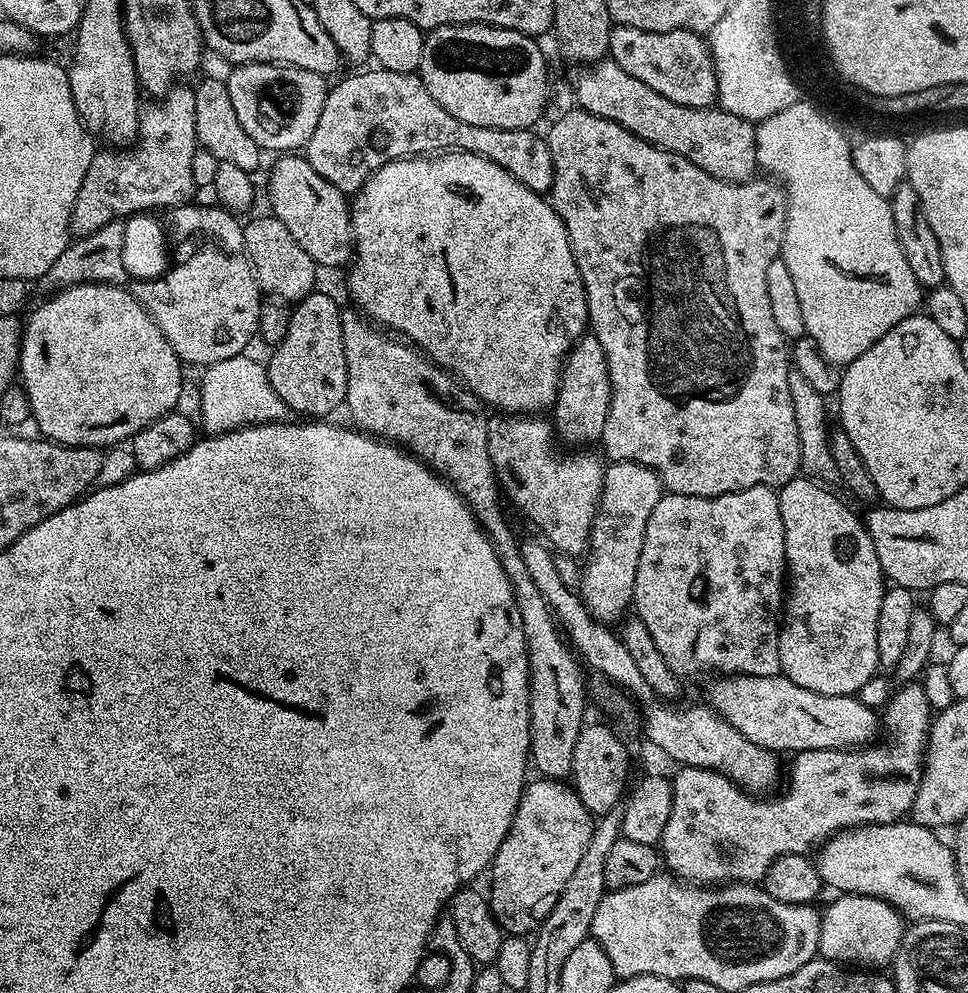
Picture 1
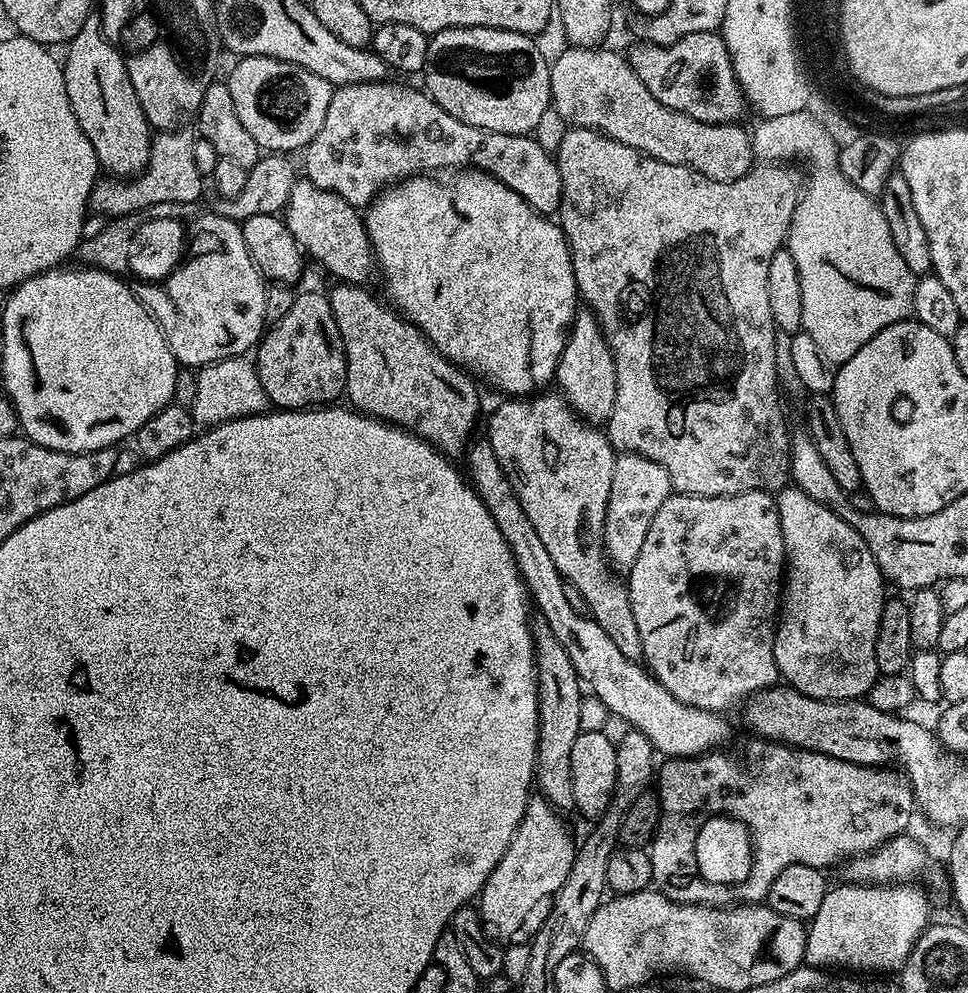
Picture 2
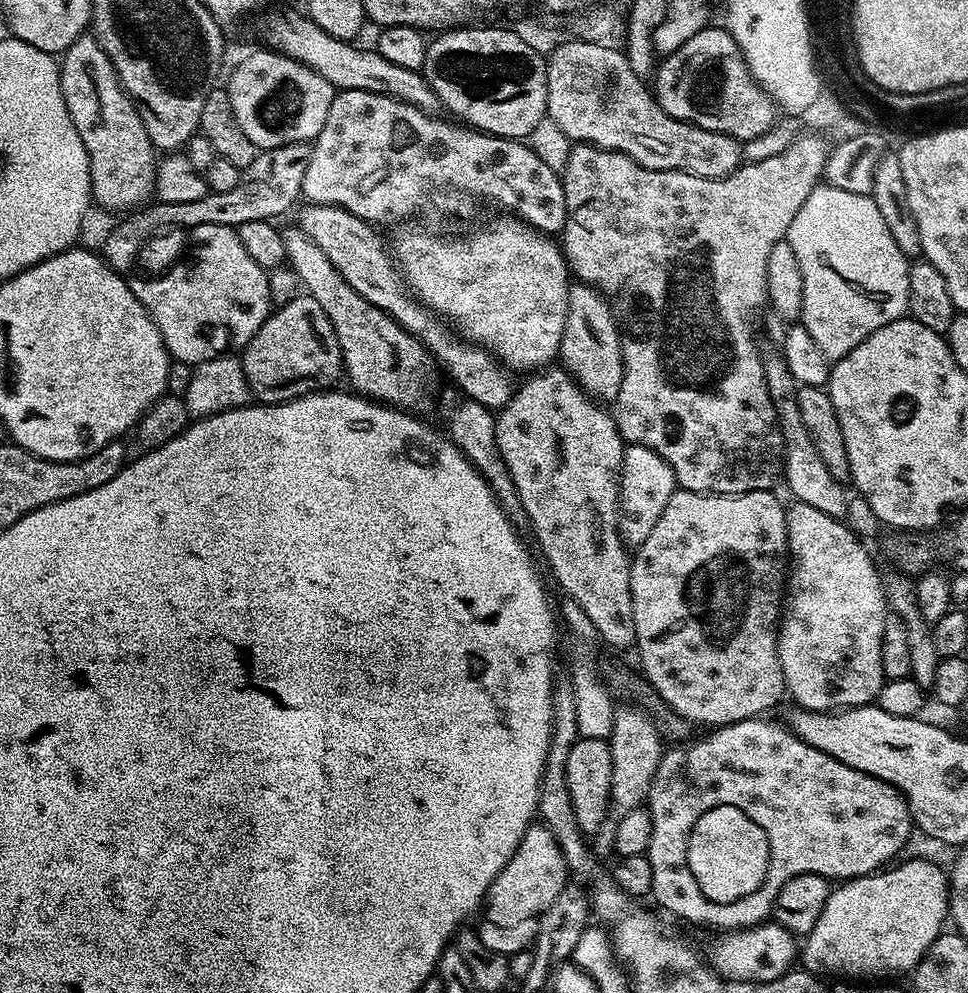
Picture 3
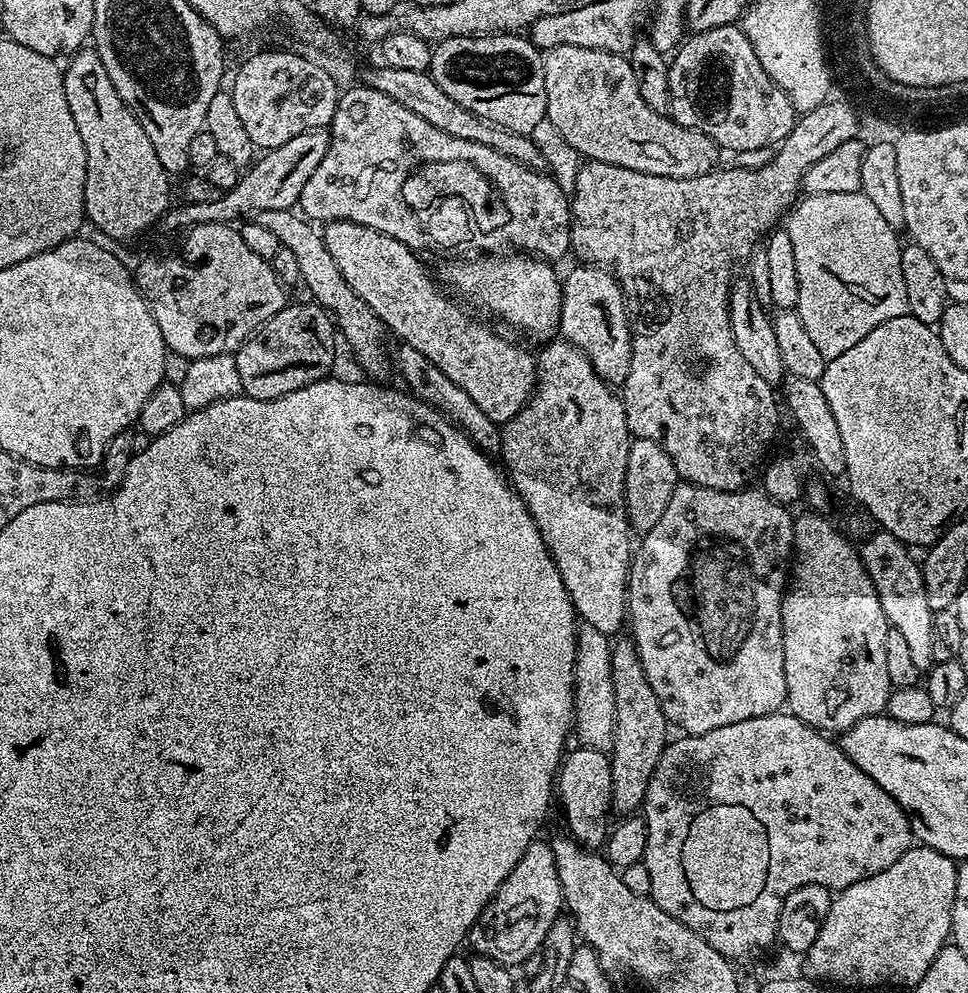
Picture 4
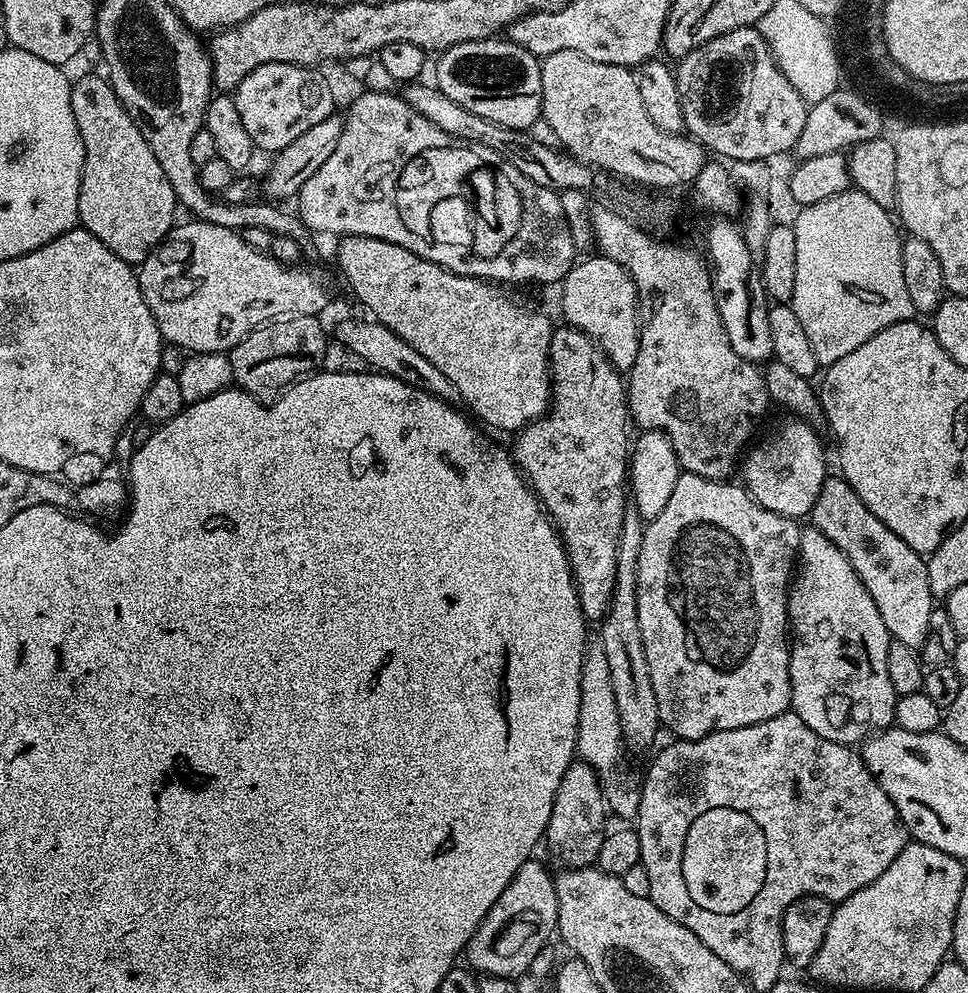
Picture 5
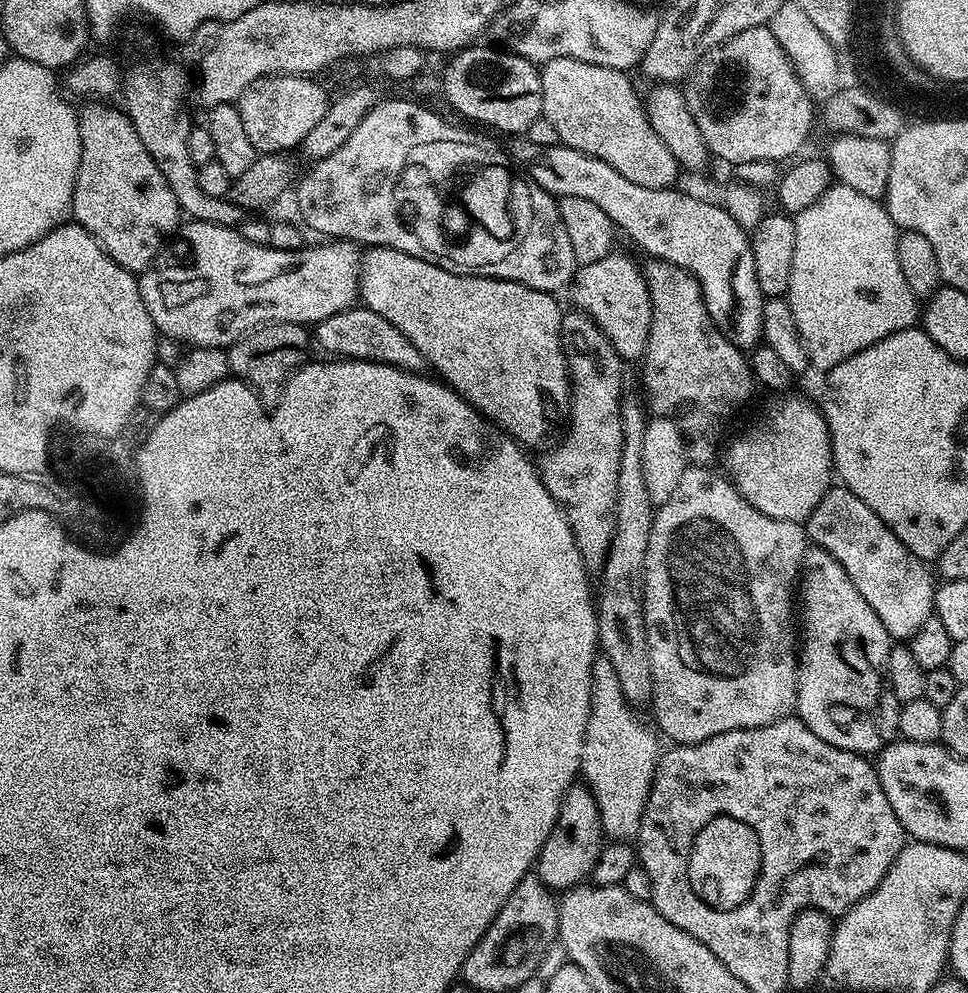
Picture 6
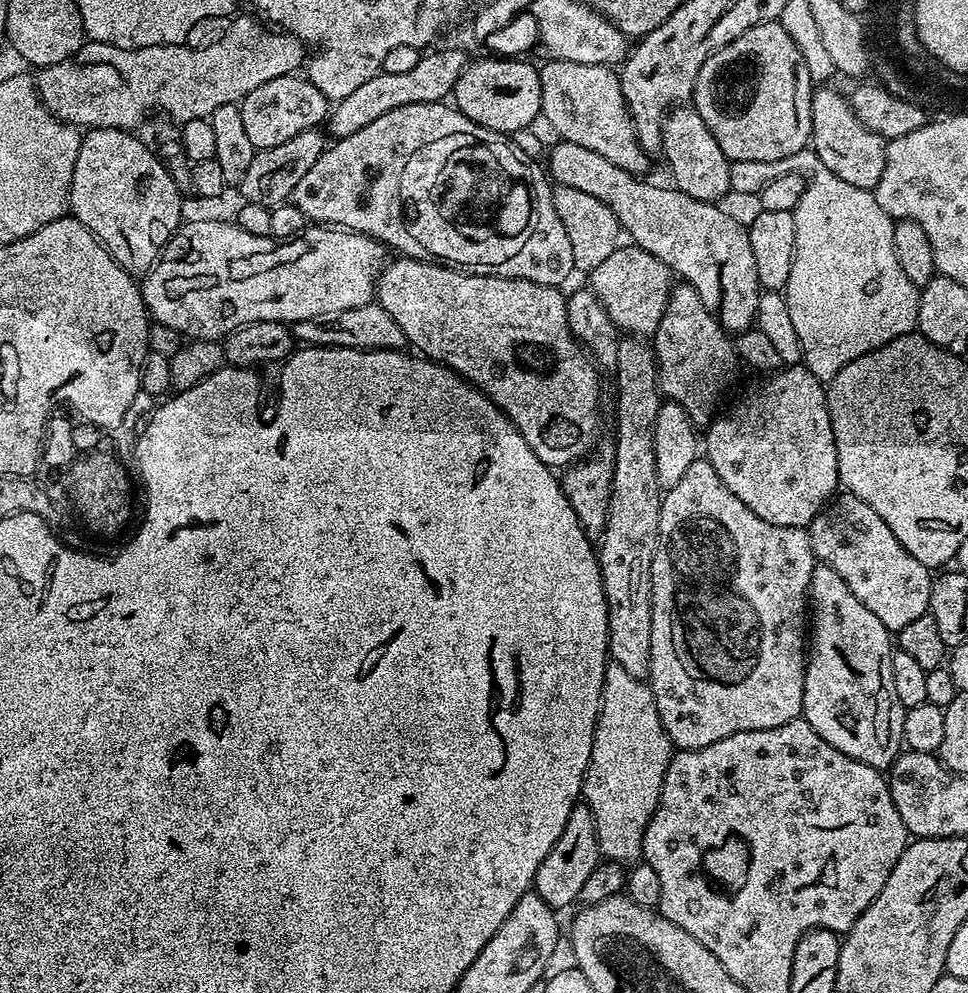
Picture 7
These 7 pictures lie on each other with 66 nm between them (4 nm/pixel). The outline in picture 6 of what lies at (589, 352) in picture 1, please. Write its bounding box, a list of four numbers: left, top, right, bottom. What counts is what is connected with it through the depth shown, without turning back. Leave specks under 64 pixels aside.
[570,254,652,361]

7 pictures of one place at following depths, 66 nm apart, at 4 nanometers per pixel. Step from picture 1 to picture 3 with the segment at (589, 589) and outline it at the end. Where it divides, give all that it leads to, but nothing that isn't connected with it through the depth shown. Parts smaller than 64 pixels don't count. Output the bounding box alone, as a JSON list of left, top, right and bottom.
[620,444,676,546]

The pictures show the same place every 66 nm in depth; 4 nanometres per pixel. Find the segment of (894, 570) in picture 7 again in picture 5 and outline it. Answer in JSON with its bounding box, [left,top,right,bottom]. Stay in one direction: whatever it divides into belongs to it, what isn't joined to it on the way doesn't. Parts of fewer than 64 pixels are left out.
[810,474,934,649]

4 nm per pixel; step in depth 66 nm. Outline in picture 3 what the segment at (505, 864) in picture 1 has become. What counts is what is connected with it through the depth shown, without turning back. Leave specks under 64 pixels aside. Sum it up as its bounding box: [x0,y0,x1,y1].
[478,822,570,954]

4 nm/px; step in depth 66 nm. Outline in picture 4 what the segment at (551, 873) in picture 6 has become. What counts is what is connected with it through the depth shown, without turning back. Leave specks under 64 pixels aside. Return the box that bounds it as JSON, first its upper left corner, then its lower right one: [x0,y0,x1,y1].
[554,746,612,849]

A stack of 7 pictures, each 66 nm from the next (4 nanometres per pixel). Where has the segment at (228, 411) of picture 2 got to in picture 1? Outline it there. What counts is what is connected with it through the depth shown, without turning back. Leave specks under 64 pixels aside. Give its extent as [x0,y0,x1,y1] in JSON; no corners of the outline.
[198,355,290,436]

